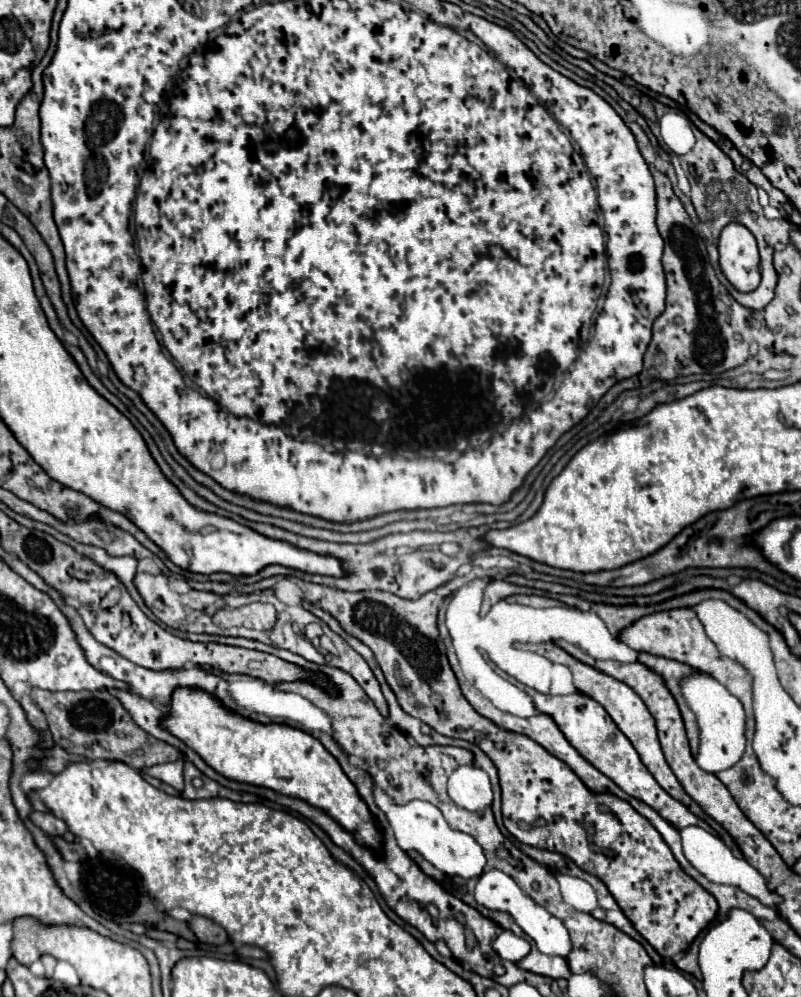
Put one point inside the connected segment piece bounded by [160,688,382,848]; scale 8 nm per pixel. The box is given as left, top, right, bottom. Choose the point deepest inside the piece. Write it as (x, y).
(285, 759)

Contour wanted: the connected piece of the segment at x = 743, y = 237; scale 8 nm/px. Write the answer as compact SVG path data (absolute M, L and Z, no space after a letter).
M736 222L724 226L720 240L720 268L738 292L752 292L760 284L760 256L752 232Z

